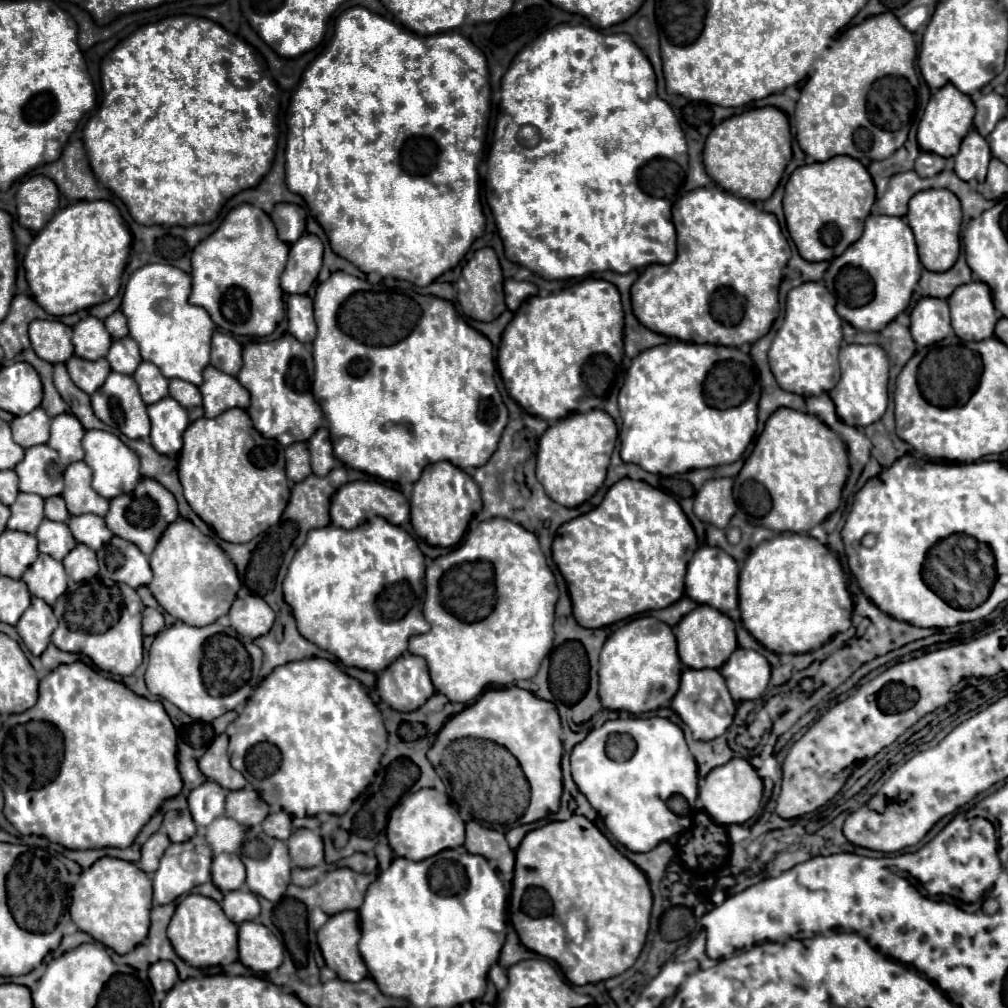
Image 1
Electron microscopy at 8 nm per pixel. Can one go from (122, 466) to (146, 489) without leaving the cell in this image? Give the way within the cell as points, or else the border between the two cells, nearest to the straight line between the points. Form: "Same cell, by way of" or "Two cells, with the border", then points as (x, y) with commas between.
Two cells, with the border (110, 501), (113, 500), (114, 497), (121, 496), (122, 493), (133, 492), (133, 490), (137, 487), (138, 481), (142, 480), (142, 477)

